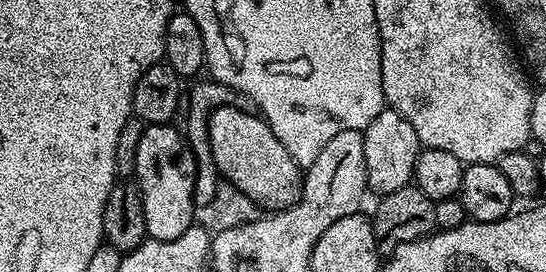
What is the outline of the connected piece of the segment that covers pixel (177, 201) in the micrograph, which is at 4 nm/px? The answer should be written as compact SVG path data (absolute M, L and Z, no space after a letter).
M151 123L143 126L140 145L136 145L136 165L133 178L144 201L144 221L146 234L156 241L176 241L195 222L194 182L196 181L196 161L192 149L186 144L186 136L170 123Z

